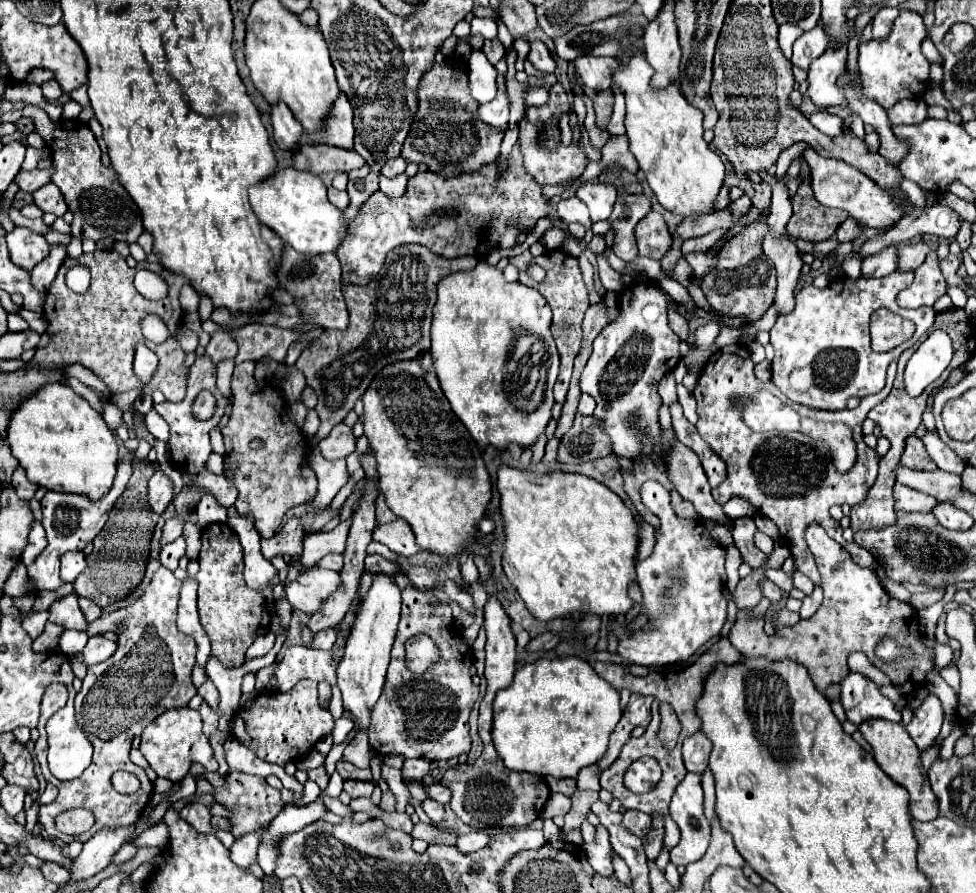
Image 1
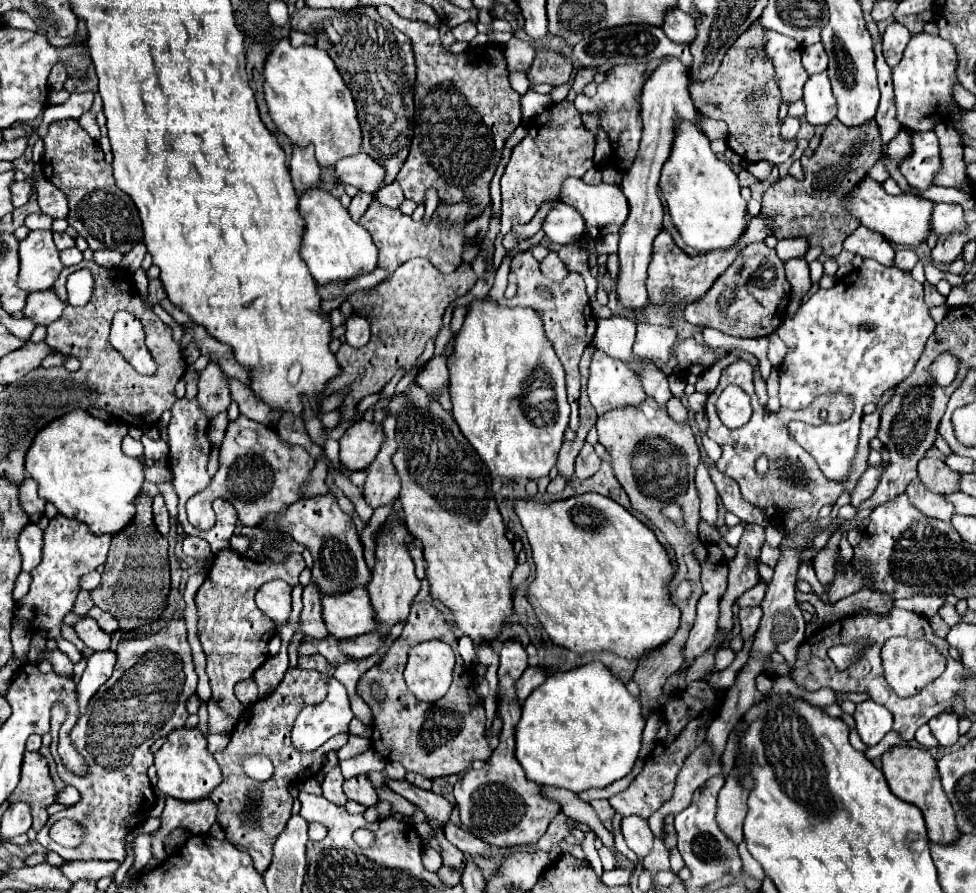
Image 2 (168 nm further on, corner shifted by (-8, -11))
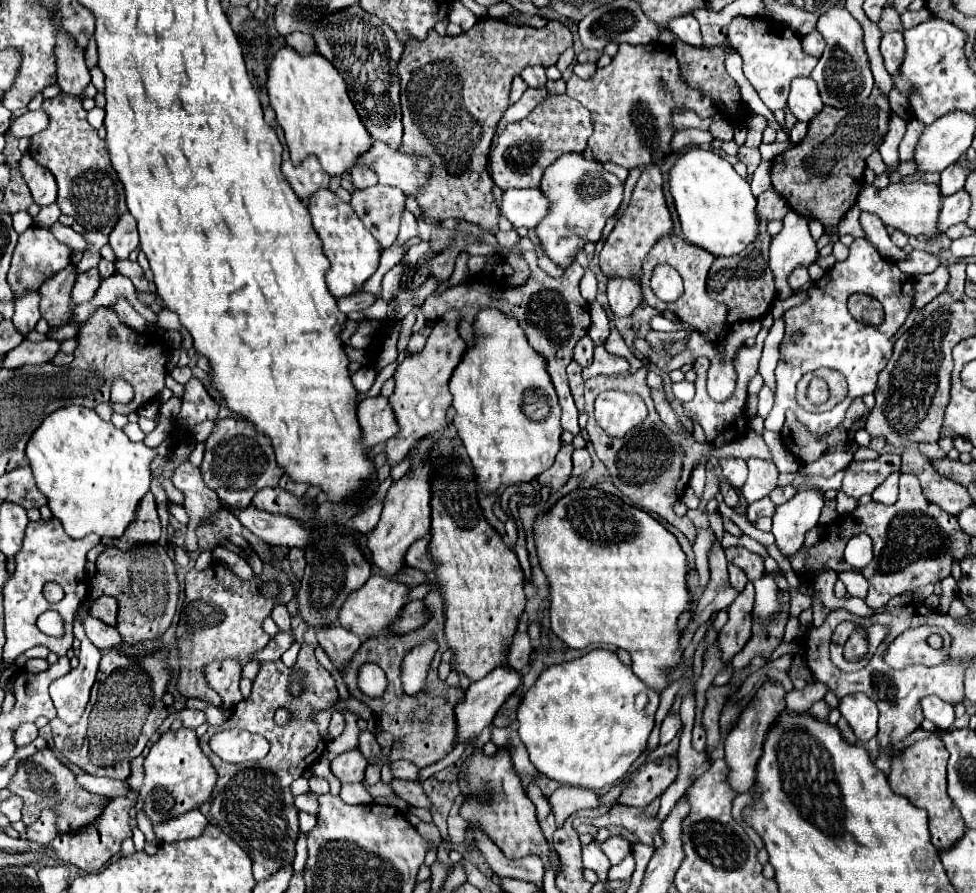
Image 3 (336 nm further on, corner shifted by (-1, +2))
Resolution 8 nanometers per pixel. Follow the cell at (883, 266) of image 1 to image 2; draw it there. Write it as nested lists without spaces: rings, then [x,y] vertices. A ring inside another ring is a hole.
[[[910,248],[900,250],[900,252],[896,252],[896,256],[894,256],[894,266],[896,266],[898,270],[904,270],[904,272],[910,272],[916,262],[918,262],[918,256],[916,256]]]

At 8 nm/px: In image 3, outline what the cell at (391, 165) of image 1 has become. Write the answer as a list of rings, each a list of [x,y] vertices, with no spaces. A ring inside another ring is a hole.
[[[373,185],[353,193],[351,207],[373,233],[383,249],[391,247],[399,235],[401,215],[405,211],[405,193],[387,185]]]

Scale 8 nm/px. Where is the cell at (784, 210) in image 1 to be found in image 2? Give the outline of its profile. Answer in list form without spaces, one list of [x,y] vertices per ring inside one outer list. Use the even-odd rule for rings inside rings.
[[[790,258],[784,262],[786,278],[792,284],[792,292],[804,296],[810,290],[810,270],[804,258]]]

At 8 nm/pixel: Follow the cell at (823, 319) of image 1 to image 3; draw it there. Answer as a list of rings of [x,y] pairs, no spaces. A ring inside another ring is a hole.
[[[855,239],[849,247],[849,257],[845,261],[839,261],[821,277],[819,281],[813,281],[809,287],[809,299],[803,305],[797,305],[785,313],[785,325],[787,331],[805,331],[801,339],[795,339],[793,343],[785,343],[781,349],[781,359],[775,369],[777,377],[777,393],[775,393],[775,405],[771,415],[765,419],[765,429],[769,431],[781,431],[783,417],[779,417],[777,407],[797,409],[797,383],[805,373],[811,373],[819,367],[835,369],[847,377],[849,383],[849,395],[825,413],[807,413],[805,409],[797,409],[797,417],[801,423],[809,427],[809,431],[817,435],[827,435],[831,429],[841,423],[841,411],[847,411],[849,403],[855,397],[863,397],[867,393],[873,393],[877,387],[877,375],[889,361],[889,355],[893,353],[893,339],[897,337],[899,327],[905,323],[907,315],[913,309],[913,279],[899,271],[899,267],[893,261],[883,259],[877,249],[865,241]],[[853,293],[865,293],[875,299],[879,299],[885,307],[885,321],[881,325],[865,325],[863,321],[857,321],[847,311],[847,299]]]

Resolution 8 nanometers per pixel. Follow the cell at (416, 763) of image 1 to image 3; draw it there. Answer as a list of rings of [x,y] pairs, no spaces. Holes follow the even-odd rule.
[[[393,761],[391,763],[391,773],[395,779],[411,779],[411,781],[417,781],[417,773],[419,769],[409,763],[409,761]]]

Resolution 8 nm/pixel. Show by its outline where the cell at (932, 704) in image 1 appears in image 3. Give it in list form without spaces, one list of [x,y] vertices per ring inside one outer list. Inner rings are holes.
[[[925,697],[921,701],[921,705],[923,705],[925,719],[933,721],[941,731],[947,731],[953,725],[955,713],[953,713],[953,705],[951,703],[945,703],[939,697]]]

